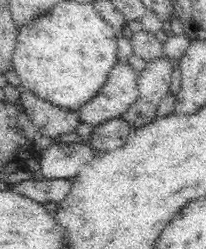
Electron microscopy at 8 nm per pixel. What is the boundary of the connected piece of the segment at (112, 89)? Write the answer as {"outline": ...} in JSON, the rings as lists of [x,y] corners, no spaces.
{"outline":[[[119,59],[95,98],[77,111],[80,122],[96,127],[110,118],[121,117],[137,98],[137,72],[125,60]]]}

